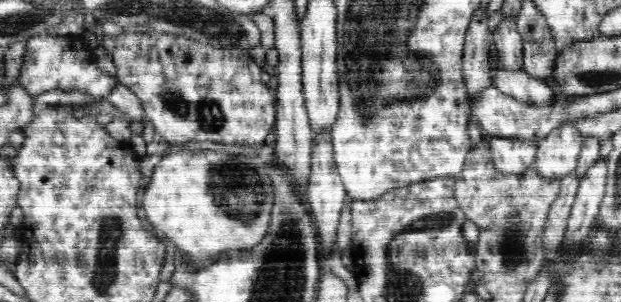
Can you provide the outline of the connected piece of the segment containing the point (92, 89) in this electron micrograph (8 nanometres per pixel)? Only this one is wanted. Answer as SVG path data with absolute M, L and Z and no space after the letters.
M45 33L26 40L26 50L20 67L18 81L31 96L41 95L45 91L62 89L63 91L80 91L93 97L108 97L117 82L97 68L89 54L89 49L75 49L69 39L61 35Z

